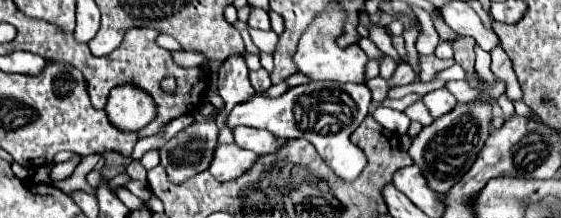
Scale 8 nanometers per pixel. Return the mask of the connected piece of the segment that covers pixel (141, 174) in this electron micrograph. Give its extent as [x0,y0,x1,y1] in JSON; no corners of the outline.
[125,160,147,182]

